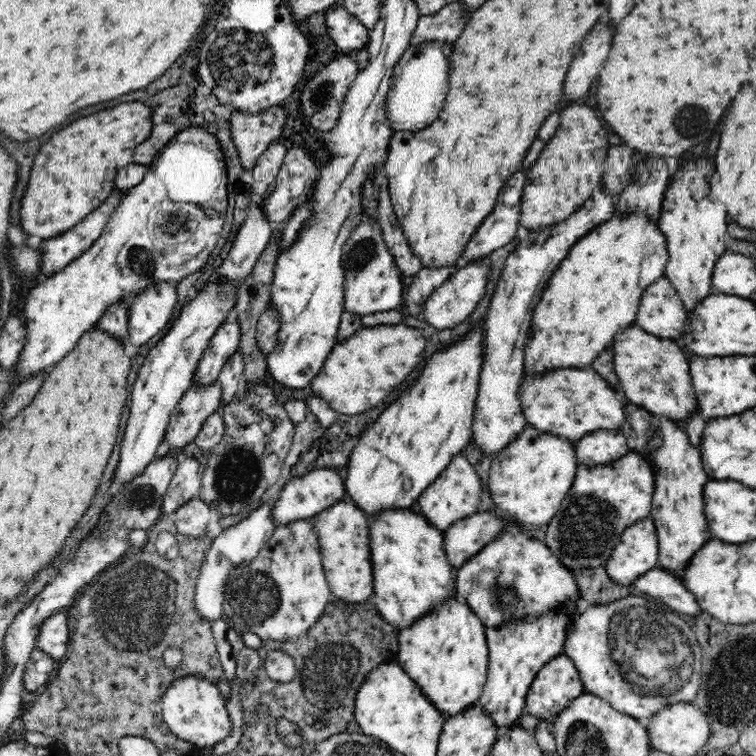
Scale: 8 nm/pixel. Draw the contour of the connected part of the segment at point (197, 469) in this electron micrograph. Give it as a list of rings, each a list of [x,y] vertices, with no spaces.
[[[182,457],[162,500],[162,513],[173,517],[200,490],[204,468],[198,459]]]

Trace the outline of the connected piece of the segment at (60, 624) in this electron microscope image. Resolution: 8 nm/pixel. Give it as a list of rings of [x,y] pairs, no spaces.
[[[60,609],[50,618],[46,618],[40,626],[38,638],[36,638],[36,649],[44,651],[57,662],[61,662],[68,650],[70,640],[70,628],[68,626],[68,609]]]

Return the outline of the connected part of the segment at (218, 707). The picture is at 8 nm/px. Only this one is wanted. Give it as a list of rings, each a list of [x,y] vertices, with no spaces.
[[[188,674],[178,678],[161,698],[164,722],[183,741],[198,746],[199,749],[213,747],[232,732],[232,721],[227,702],[222,697],[216,683],[204,680],[202,675]]]

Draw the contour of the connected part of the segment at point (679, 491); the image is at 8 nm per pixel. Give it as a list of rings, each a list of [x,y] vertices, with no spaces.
[[[627,403],[626,420],[622,424],[622,432],[626,434],[627,445],[630,451],[636,451],[642,457],[648,459],[648,463],[654,469],[654,492],[651,508],[651,519],[654,521],[657,530],[659,544],[658,566],[666,571],[680,572],[690,564],[690,558],[712,538],[708,530],[708,522],[704,518],[704,498],[702,498],[705,484],[709,481],[709,476],[704,470],[701,451],[699,447],[692,446],[688,434],[682,430],[671,418],[666,416],[656,416],[646,409]]]

